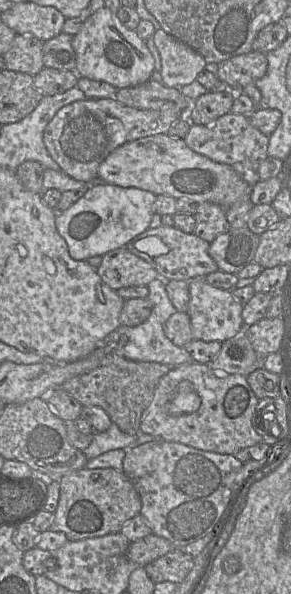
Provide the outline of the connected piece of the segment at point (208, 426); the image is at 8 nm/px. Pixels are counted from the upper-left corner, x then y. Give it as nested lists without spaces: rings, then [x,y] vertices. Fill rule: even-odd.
[[[196,362],[174,367],[160,379],[149,406],[142,414],[140,433],[204,451],[232,455],[262,442],[262,437],[255,430],[255,408],[259,399],[246,377],[217,373],[209,364]],[[187,384],[199,396],[200,405],[194,412],[182,413],[173,409],[172,404],[180,391],[179,386],[186,389]]]

